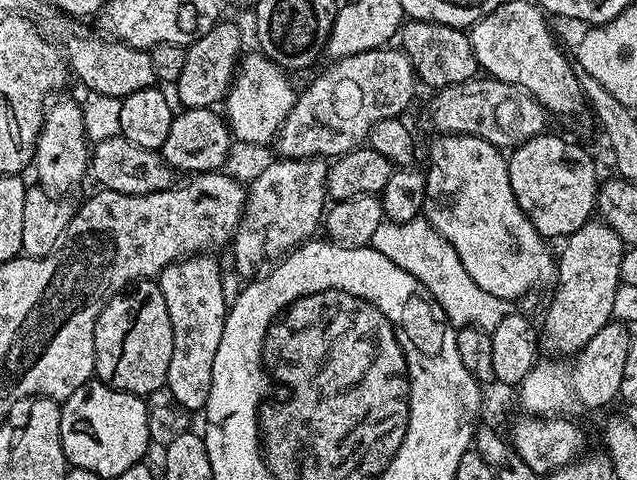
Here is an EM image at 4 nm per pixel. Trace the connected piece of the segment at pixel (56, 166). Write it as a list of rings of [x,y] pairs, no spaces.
[[[55,98],[45,108],[42,128],[37,141],[34,143],[32,167],[33,170],[38,170],[37,182],[41,186],[45,187],[52,195],[64,197],[82,178],[87,178],[88,140],[84,133],[84,117],[79,100],[77,98],[57,99]]]

